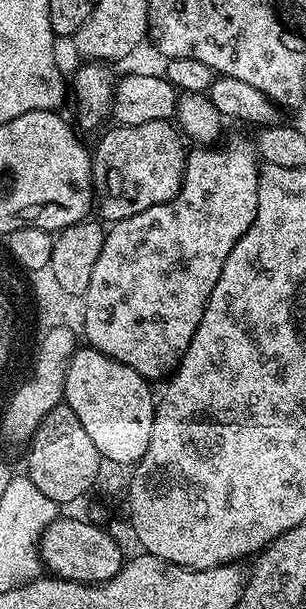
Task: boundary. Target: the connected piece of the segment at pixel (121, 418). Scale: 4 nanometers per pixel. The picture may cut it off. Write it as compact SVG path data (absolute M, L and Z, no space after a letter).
M80 347L68 364L63 404L78 415L82 428L90 434L105 462L132 467L146 455L150 431L154 431L156 401L148 389L149 382L134 367L126 367L126 363L118 363L97 349Z

